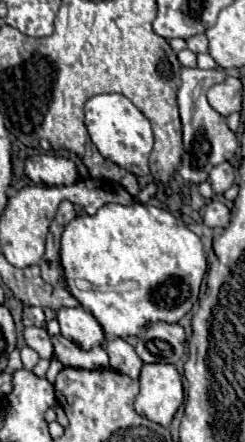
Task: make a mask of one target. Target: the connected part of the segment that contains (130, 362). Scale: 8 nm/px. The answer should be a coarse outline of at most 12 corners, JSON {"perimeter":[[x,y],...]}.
{"perimeter":[[108,339],[104,349],[114,371],[140,377],[142,361],[124,339]]}

